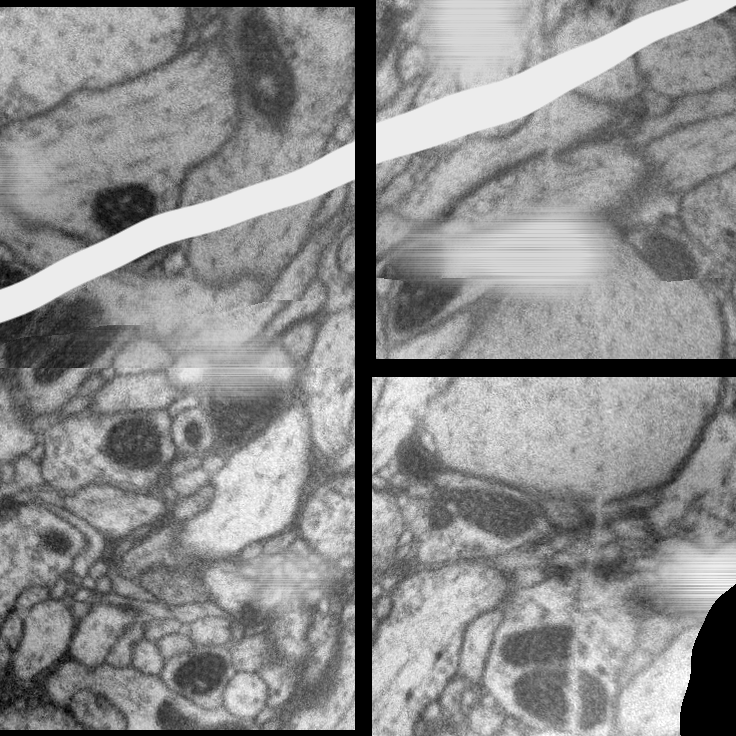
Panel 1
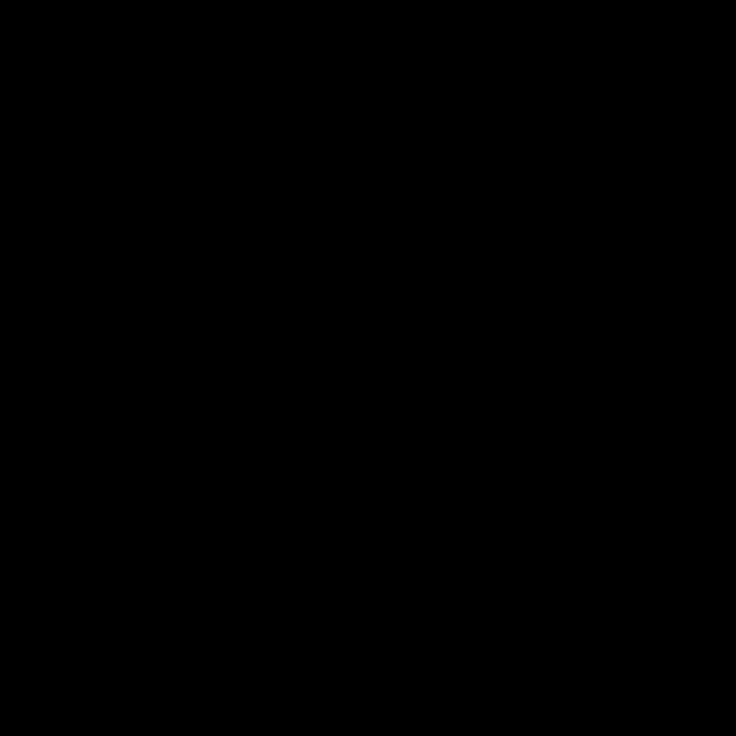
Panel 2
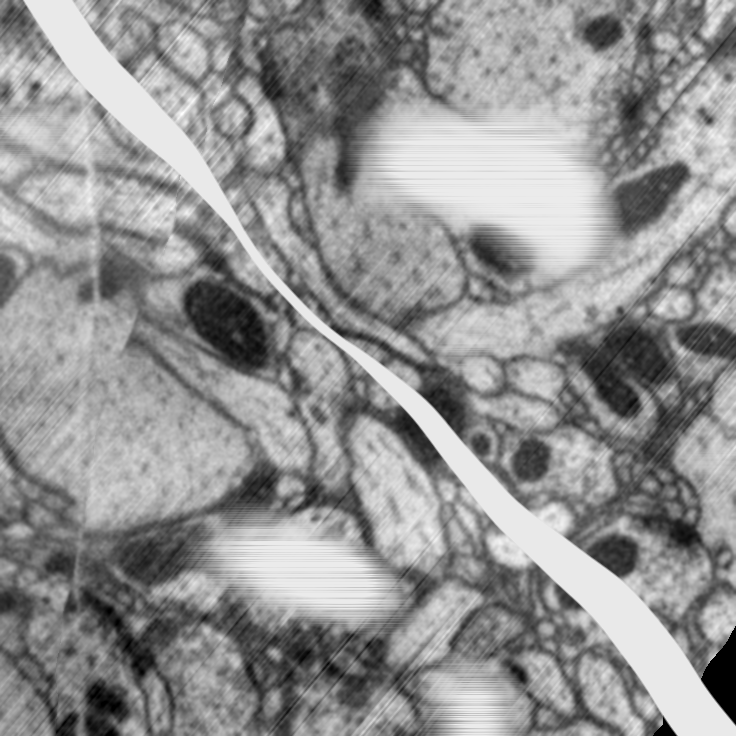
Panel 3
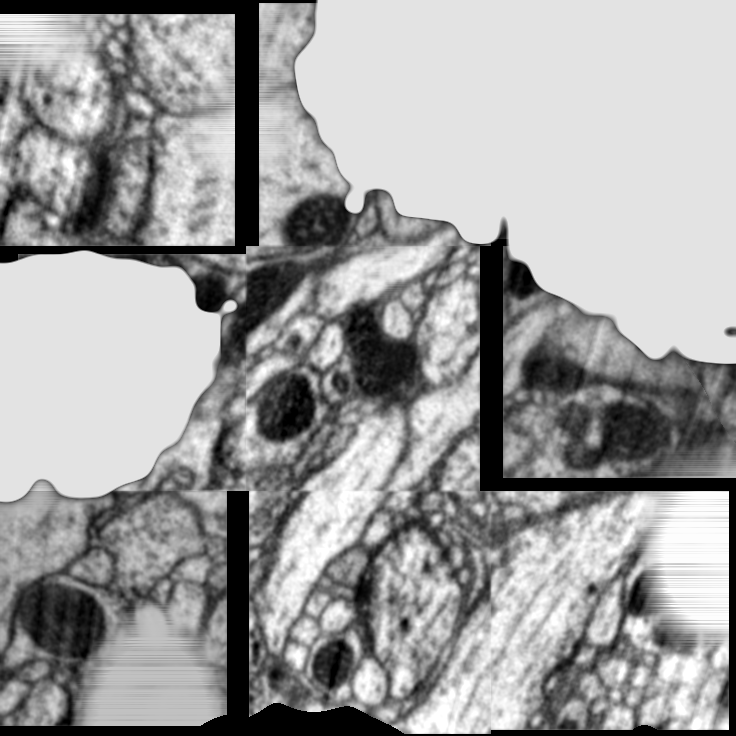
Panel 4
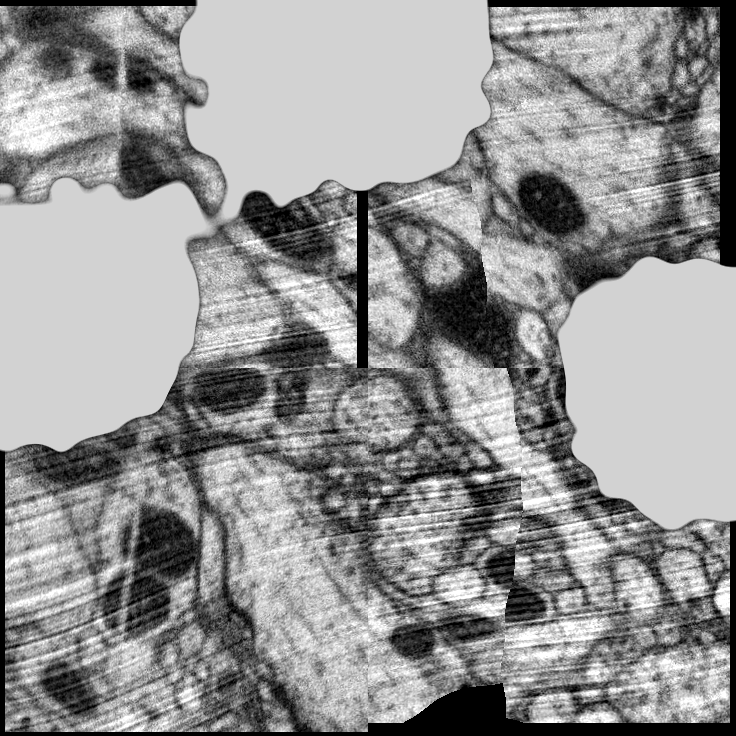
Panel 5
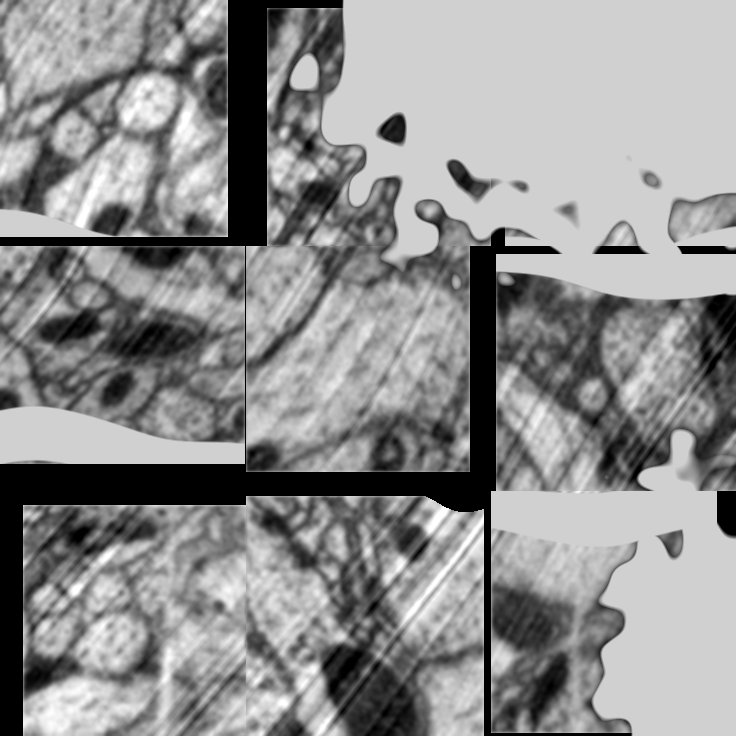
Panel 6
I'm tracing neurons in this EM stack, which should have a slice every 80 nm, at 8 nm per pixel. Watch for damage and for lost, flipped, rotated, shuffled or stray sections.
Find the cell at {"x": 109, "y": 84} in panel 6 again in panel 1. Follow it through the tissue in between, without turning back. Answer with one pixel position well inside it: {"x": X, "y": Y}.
{"x": 298, "y": 341}

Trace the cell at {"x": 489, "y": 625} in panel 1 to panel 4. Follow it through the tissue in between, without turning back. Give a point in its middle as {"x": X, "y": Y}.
{"x": 603, "y": 631}

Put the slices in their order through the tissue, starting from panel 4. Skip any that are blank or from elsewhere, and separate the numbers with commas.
4, 5, 1, 3, 6

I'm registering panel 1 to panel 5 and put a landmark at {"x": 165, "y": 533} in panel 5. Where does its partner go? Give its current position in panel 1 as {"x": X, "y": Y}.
{"x": 535, "y": 641}

